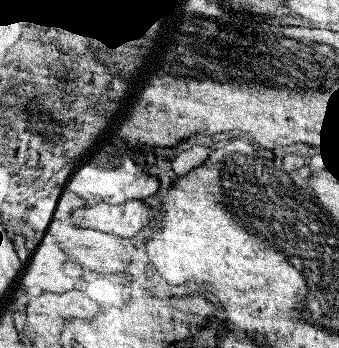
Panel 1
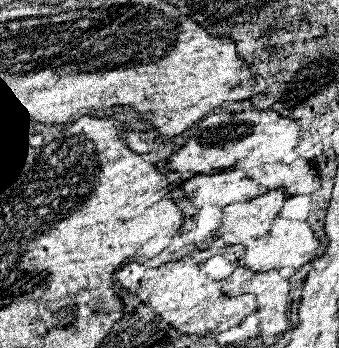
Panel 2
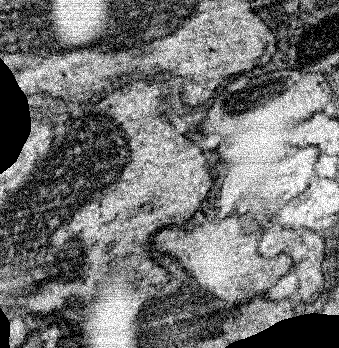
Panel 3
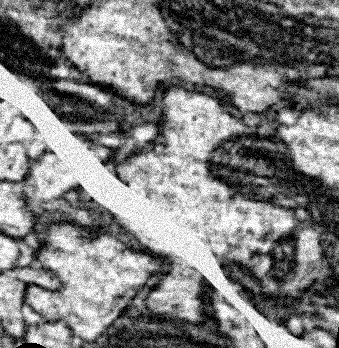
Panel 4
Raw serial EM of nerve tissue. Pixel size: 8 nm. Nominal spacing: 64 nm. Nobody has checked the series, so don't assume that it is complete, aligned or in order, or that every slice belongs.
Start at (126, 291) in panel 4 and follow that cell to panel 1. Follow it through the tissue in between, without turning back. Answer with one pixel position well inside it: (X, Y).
(135, 332)

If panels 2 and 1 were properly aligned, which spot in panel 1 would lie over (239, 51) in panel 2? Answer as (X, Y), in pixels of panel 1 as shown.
(113, 91)

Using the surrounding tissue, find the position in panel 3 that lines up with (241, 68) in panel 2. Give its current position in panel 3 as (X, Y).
(255, 33)

